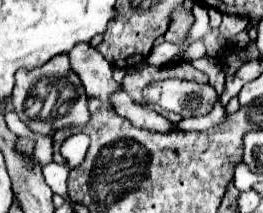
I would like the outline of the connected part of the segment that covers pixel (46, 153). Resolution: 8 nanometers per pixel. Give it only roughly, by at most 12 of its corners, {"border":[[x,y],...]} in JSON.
{"border":[[35,134],[39,164],[53,160],[53,134]]}

